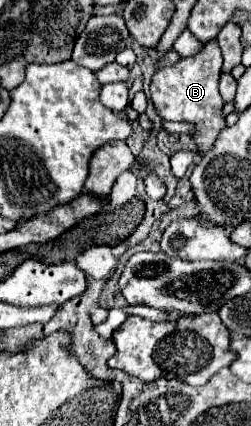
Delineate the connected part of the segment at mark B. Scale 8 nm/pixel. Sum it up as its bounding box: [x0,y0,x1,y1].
[151,39,225,155]

